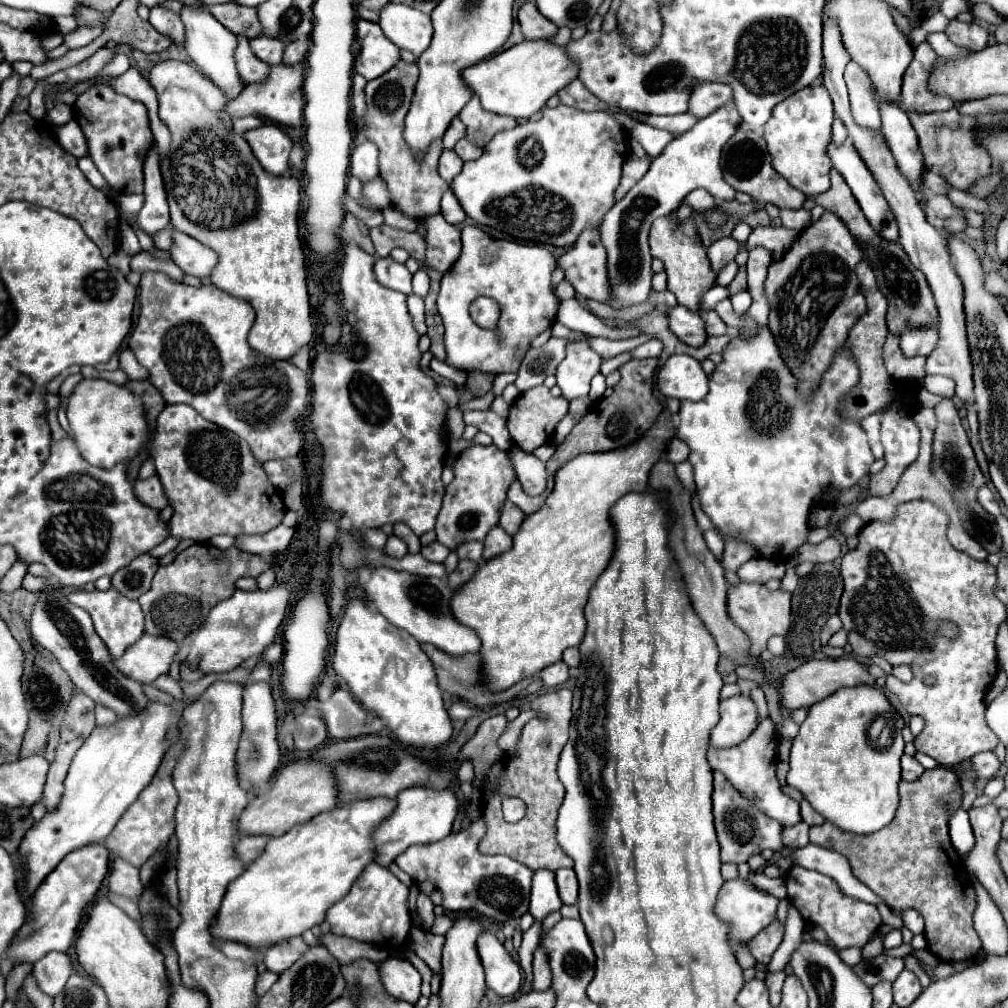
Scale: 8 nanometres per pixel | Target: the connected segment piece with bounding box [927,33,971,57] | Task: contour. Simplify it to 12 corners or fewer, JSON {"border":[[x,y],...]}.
{"border":[[945,33],[927,35],[927,43],[937,55],[959,57],[971,53],[955,47]]}

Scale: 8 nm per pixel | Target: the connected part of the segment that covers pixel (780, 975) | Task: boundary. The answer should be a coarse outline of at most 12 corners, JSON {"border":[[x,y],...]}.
{"border":[[767,971],[765,985],[771,1005],[781,1001],[785,971]]}

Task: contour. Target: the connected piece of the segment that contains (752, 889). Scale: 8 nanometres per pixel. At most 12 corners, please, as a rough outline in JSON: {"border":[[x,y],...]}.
{"border":[[745,879],[723,883],[715,913],[733,947],[775,919],[777,897]]}

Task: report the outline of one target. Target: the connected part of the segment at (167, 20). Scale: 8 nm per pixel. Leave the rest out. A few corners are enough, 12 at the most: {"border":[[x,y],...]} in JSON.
{"border":[[153,7],[149,23],[185,47],[185,31],[177,13]]}

